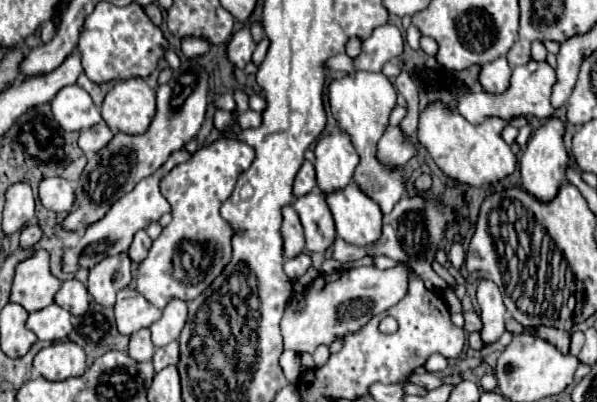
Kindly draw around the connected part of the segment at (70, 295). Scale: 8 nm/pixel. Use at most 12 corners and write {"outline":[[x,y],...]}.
{"outline":[[77,279],[63,281],[55,303],[71,315],[89,307],[87,287]]}

